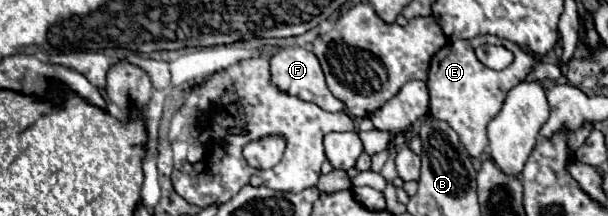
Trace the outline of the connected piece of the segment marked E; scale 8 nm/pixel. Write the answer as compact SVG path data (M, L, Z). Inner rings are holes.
M475 36L471 40L455 40L447 42L433 58L431 58L431 68L429 68L429 96L431 96L431 106L429 112L437 120L445 120L461 138L461 144L467 148L471 156L483 154L487 146L487 124L495 112L499 112L499 104L503 102L503 96L507 94L507 88L513 88L519 84L519 80L525 80L525 76L535 68L539 62L537 56L521 50L515 42L497 38L497 36ZM481 44L501 44L507 50L515 54L515 60L509 68L505 70L489 70L483 66L473 48Z

